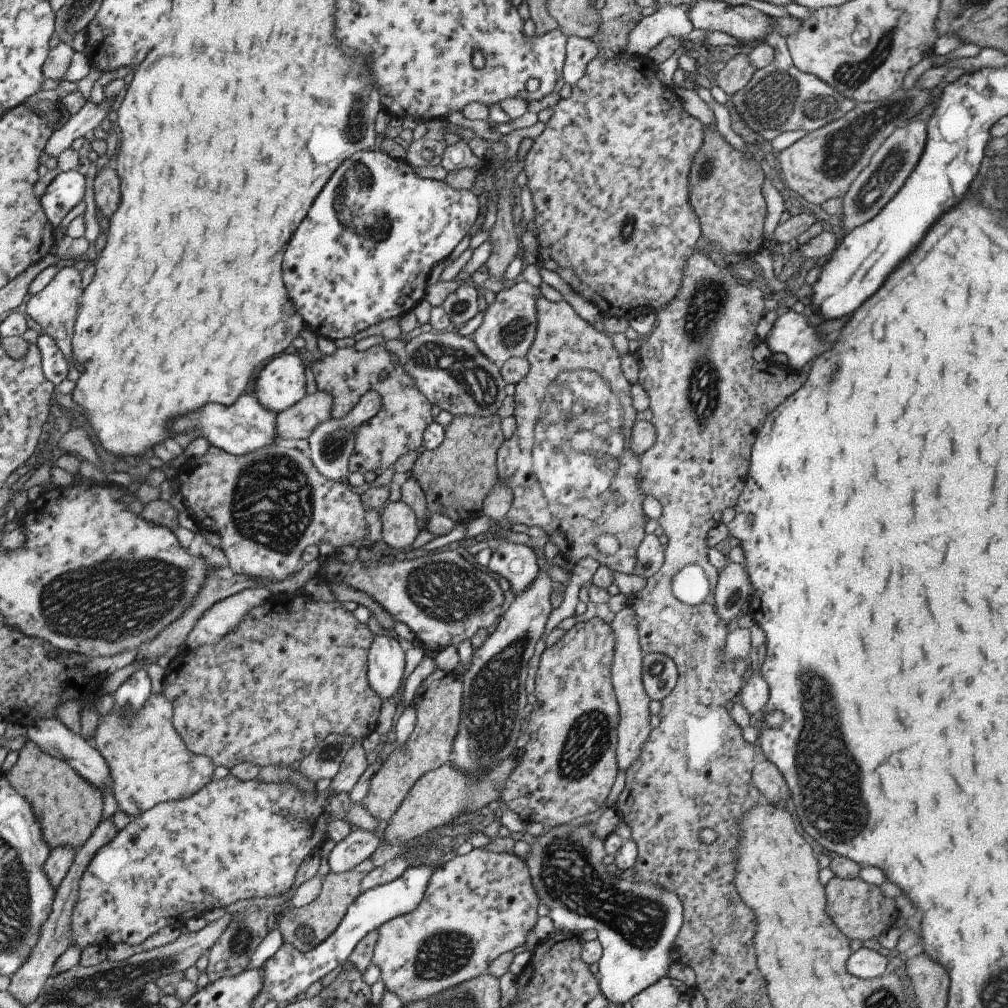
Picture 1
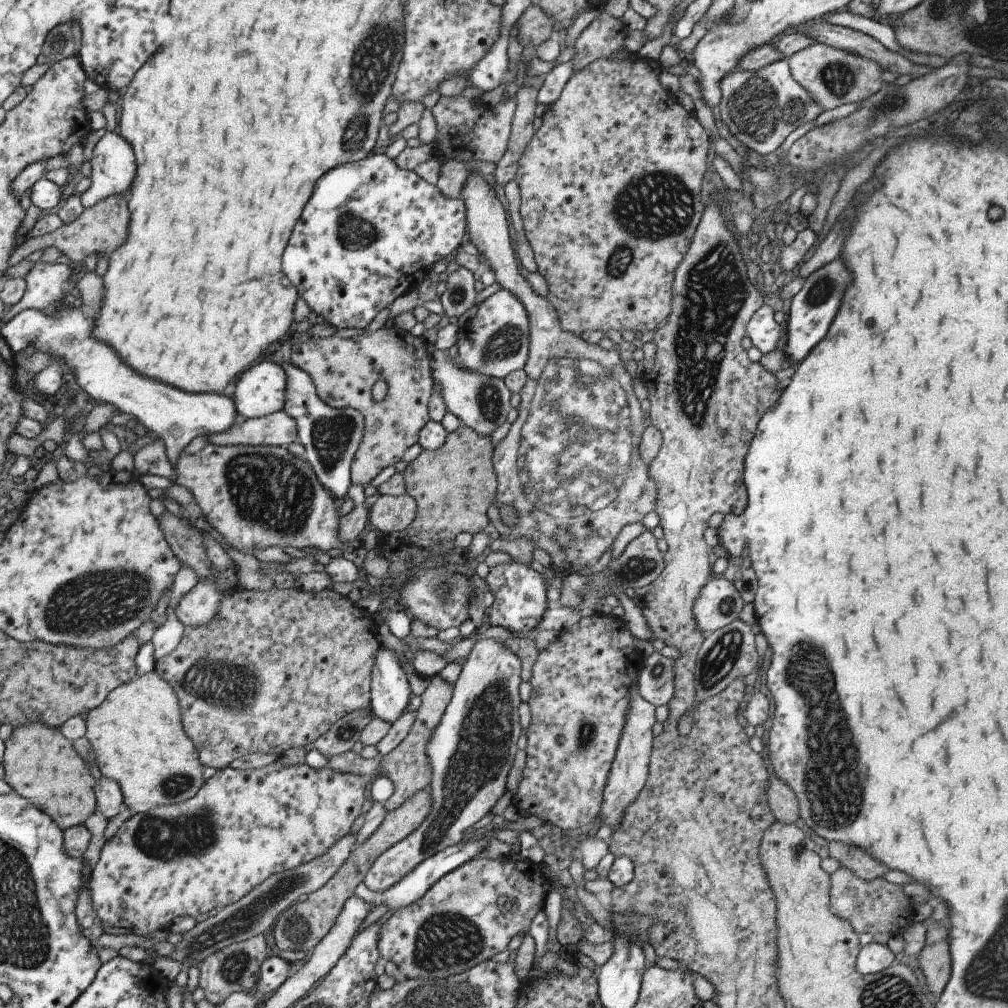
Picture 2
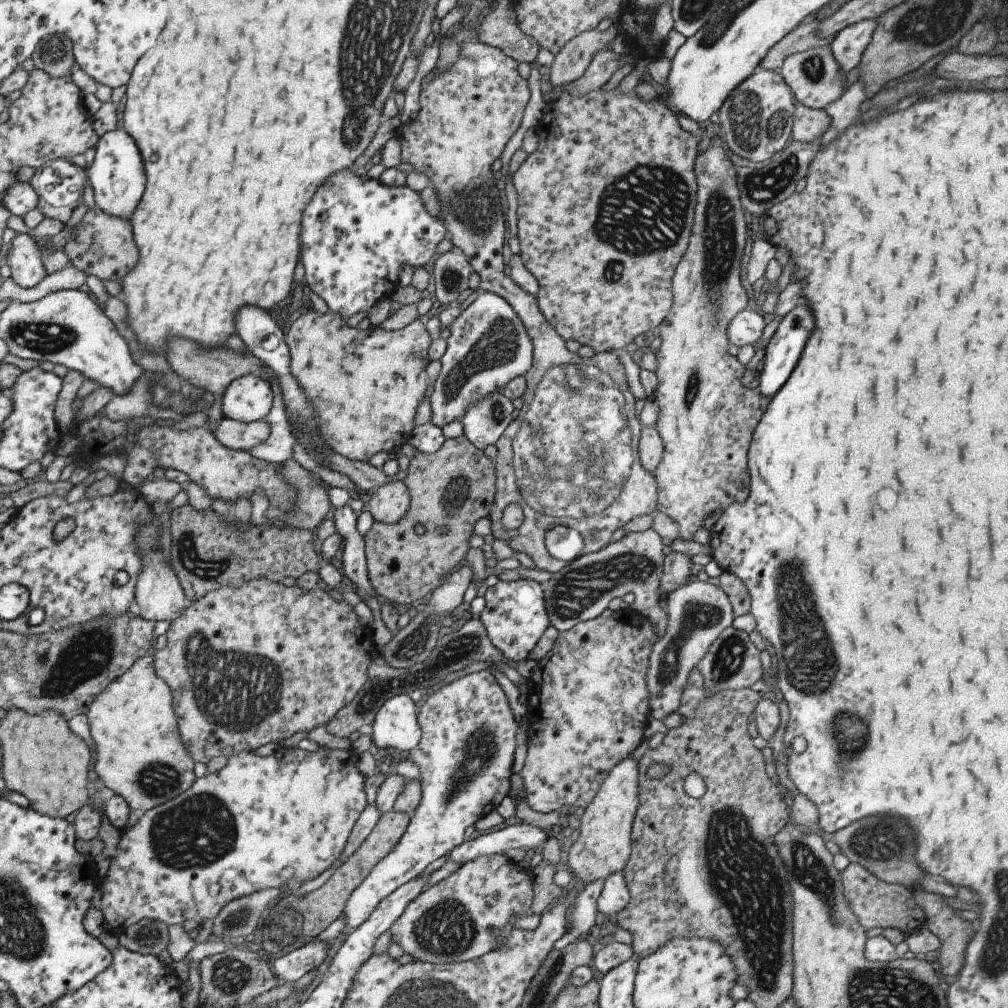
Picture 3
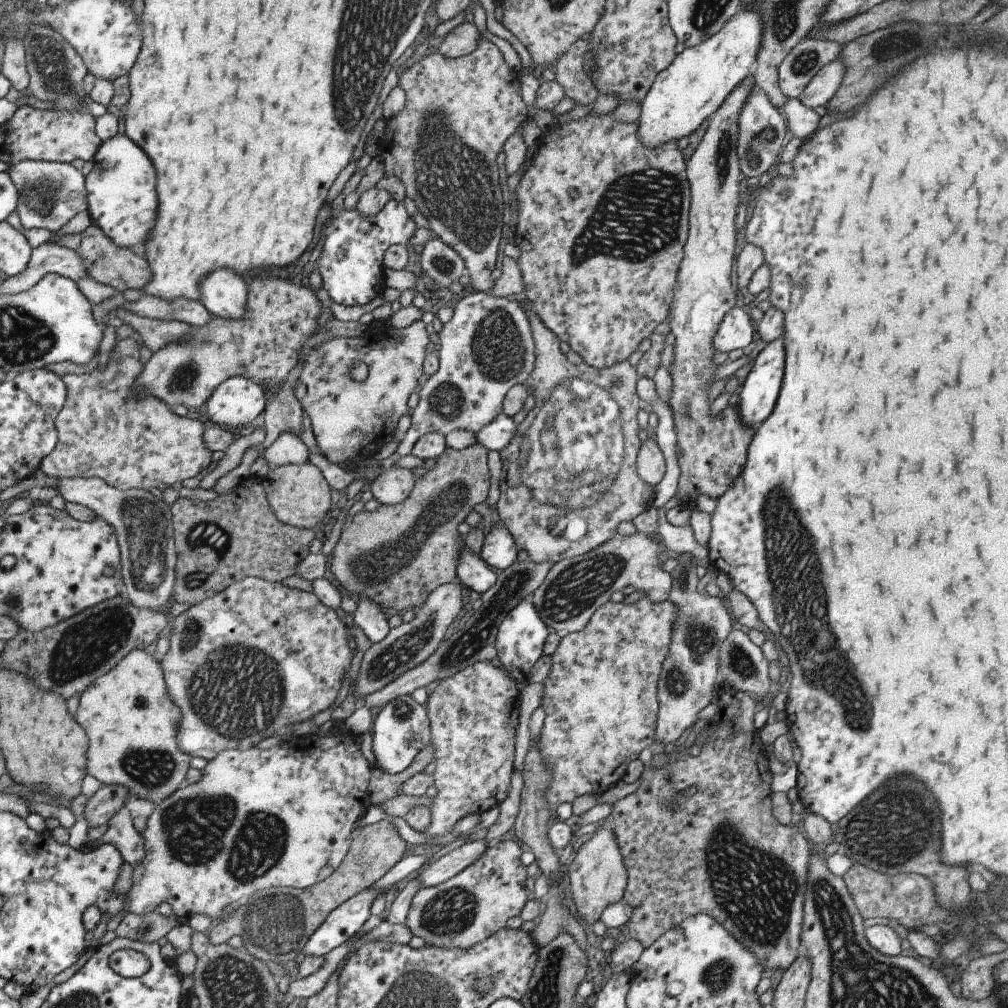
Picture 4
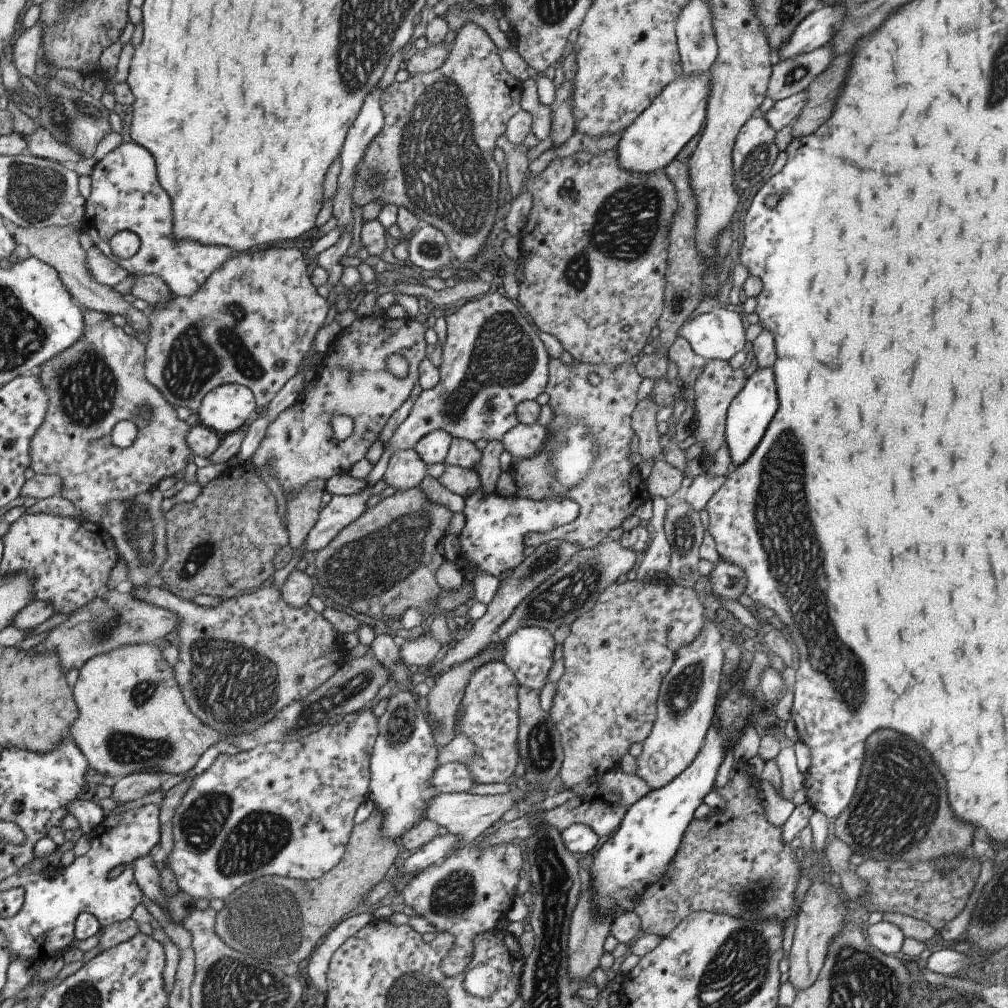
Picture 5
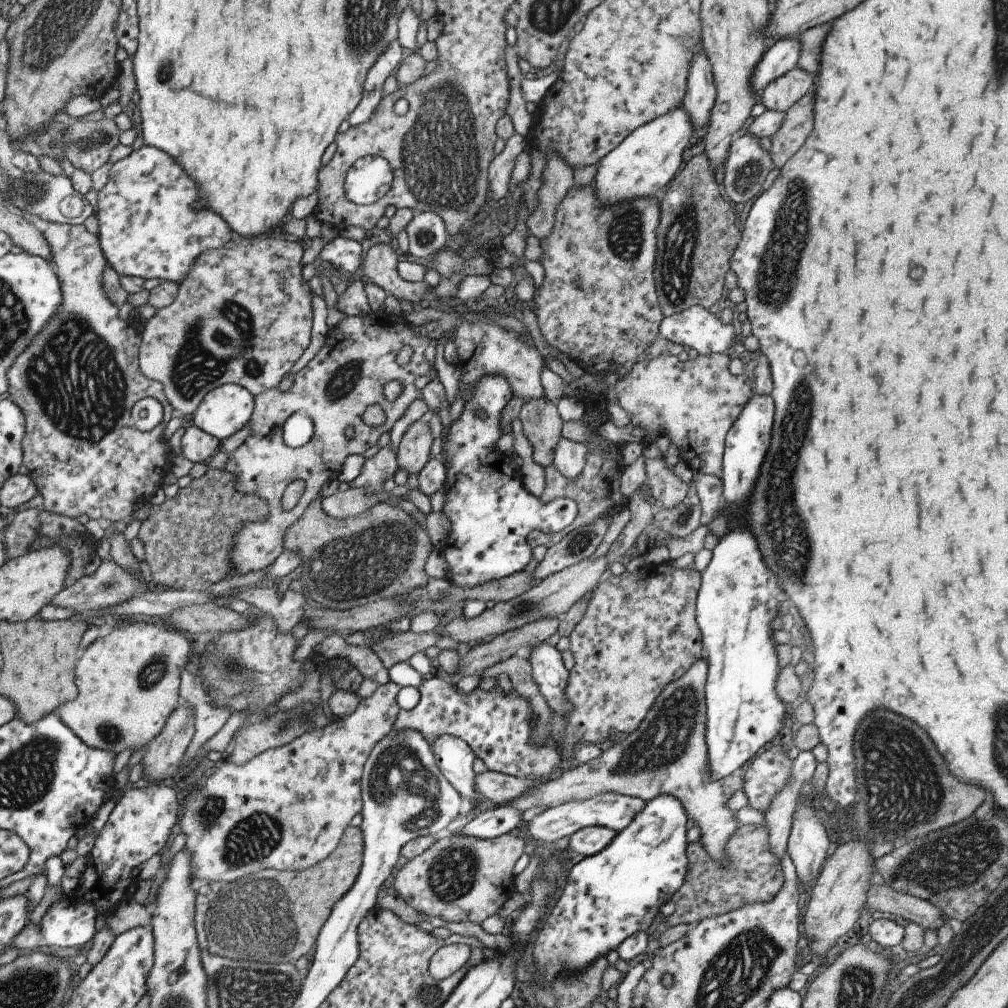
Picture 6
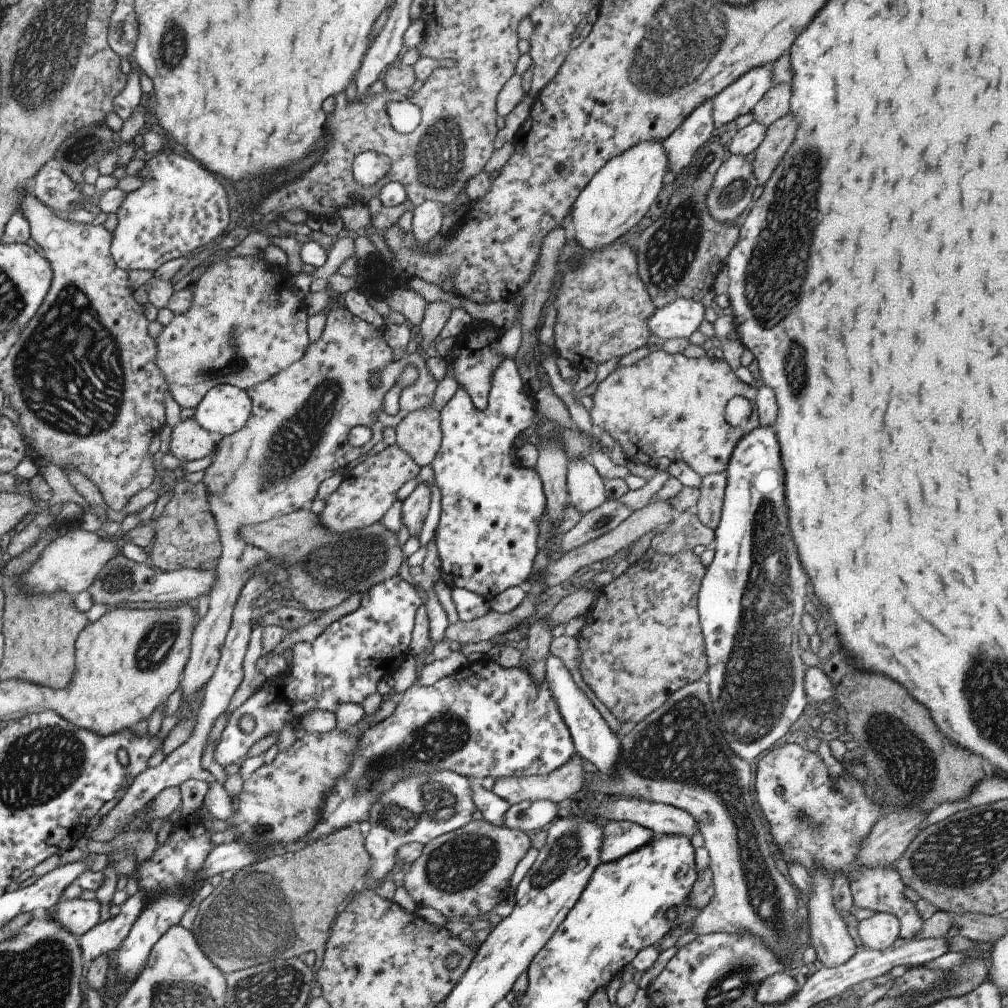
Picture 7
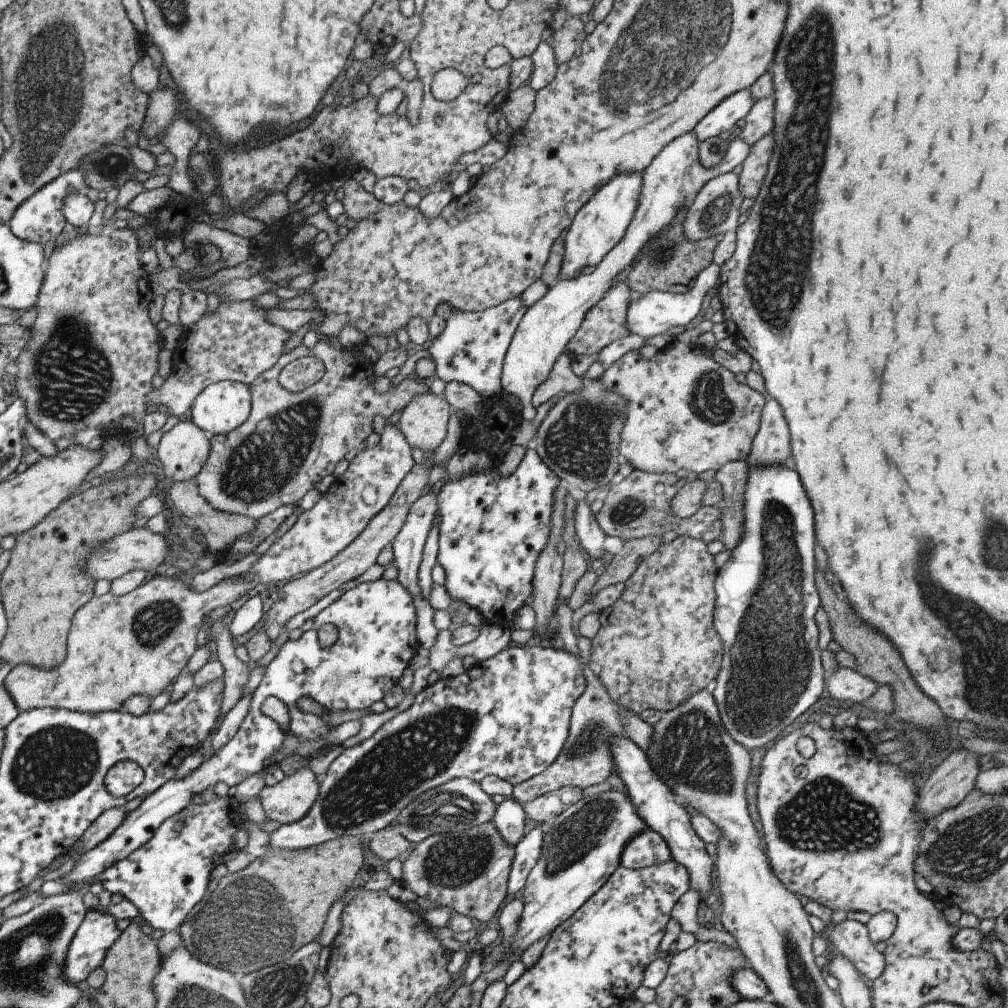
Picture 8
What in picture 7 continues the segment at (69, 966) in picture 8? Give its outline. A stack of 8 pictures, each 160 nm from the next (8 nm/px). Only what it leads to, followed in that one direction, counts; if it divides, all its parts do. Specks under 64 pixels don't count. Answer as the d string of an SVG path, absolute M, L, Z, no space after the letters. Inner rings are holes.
M132 887L128 898L121 904L121 910L117 916L97 923L87 932L80 934L77 940L82 962L86 963L98 956L113 952L127 936L131 925L140 915L145 901L146 895Z

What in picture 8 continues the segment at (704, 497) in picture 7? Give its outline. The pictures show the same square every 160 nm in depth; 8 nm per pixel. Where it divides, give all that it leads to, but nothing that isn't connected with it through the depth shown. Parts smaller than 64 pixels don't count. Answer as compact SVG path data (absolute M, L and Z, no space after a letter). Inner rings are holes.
M731 461L721 466L714 476L722 490L722 499L717 504L722 522L719 540L730 551L739 544L744 531L744 488L748 474L746 461Z

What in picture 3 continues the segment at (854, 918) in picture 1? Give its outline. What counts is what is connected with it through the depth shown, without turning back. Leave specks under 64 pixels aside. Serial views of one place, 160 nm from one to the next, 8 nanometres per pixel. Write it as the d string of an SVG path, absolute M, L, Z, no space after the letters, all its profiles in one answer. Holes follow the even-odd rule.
M850 863L840 872L841 892L847 906L855 914L861 928L893 928L907 934L922 923L922 910L915 905L912 891L896 883L887 883L875 878L859 864Z

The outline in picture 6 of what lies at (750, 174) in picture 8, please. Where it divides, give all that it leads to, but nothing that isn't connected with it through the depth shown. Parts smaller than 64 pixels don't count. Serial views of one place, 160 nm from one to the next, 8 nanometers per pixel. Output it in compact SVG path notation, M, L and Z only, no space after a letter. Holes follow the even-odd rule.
M811 88L785 112L785 118L783 118L779 130L770 137L771 148L768 152L771 162L773 162L773 169L781 169L789 156L793 156L799 150L801 142L809 134L811 124L813 124L813 118L811 118L813 102L815 102L815 94Z

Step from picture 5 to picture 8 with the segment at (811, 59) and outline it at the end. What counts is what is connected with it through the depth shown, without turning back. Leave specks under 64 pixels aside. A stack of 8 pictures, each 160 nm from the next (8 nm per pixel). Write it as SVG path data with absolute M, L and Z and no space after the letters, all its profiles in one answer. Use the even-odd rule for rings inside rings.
M775 96L756 100L743 117L745 124L741 127L738 137L749 148L772 132L773 99Z

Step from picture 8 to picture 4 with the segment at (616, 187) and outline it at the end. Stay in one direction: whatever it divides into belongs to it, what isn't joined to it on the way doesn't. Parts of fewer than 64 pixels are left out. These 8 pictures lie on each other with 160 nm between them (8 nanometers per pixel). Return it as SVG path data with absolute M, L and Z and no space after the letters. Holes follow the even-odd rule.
M741 7L713 36L700 45L683 49L652 82L640 104L636 120L638 141L646 149L688 136L709 118L742 78L751 74L762 35L758 11Z

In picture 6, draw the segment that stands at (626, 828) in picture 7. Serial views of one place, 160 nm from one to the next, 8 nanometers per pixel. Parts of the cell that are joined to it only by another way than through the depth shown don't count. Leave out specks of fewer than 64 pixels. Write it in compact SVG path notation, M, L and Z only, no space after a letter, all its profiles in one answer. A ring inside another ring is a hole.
M591 826L581 828L577 832L573 832L567 840L568 850L583 857L597 854L599 850L603 850L607 844L611 844L611 840L617 836L616 832L603 828L603 826Z

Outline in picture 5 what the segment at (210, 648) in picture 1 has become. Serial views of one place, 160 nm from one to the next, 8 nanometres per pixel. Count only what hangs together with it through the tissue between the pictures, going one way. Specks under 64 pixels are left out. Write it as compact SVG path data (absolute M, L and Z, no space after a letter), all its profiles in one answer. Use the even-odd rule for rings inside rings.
M157 581L150 583L147 586L137 585L136 587L131 587L129 592L134 599L146 600L152 605L163 607L164 609L169 610L170 613L178 616L178 626L175 628L175 631L179 630L179 644L177 645L178 660L173 667L173 670L182 697L184 698L185 704L189 707L189 710L204 725L210 726L214 731L226 735L231 734L232 732L249 732L268 723L269 720L271 720L285 705L288 705L291 701L297 699L304 699L313 689L319 687L324 680L331 677L344 659L344 650L340 643L340 638L333 630L333 627L323 618L322 613L313 611L308 604L298 609L291 608L280 599L277 587L259 586L257 589L258 591L249 592L249 594L241 594L241 596L225 599L220 606L215 608L195 606L191 601L181 600L178 596L171 594L171 592L165 589Z

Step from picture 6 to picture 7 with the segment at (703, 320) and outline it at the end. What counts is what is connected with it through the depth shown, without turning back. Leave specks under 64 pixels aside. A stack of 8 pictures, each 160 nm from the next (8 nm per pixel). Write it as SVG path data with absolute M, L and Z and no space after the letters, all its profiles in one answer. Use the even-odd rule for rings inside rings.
M676 298L669 304L657 307L646 318L646 327L651 335L662 338L688 338L702 320L703 307L699 301Z

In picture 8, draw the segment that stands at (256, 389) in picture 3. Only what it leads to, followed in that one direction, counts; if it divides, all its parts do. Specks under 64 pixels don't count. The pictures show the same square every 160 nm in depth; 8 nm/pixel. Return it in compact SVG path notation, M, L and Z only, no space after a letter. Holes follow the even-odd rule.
M217 381L206 386L191 403L190 421L211 435L227 434L245 422L250 411L248 385Z

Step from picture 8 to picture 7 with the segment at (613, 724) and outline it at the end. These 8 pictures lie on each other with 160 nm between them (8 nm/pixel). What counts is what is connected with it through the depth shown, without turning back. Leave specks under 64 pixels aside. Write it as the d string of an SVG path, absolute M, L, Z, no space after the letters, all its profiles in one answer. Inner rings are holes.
M575 752L569 760L549 774L497 779L491 792L510 805L549 799L558 802L585 788L588 774L583 771L582 756Z

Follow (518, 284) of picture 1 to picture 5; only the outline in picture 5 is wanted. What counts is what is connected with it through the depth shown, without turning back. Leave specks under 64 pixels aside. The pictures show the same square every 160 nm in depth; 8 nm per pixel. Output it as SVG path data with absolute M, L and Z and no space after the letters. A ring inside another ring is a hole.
M488 292L481 298L468 300L446 318L446 342L436 365L439 380L429 390L421 391L406 418L392 436L384 442L388 453L414 447L417 441L435 429L446 430L452 438L474 442L479 439L500 440L502 434L518 422L516 406L521 401L534 401L544 392L548 379L549 357L536 330L527 322L518 305L506 296Z

